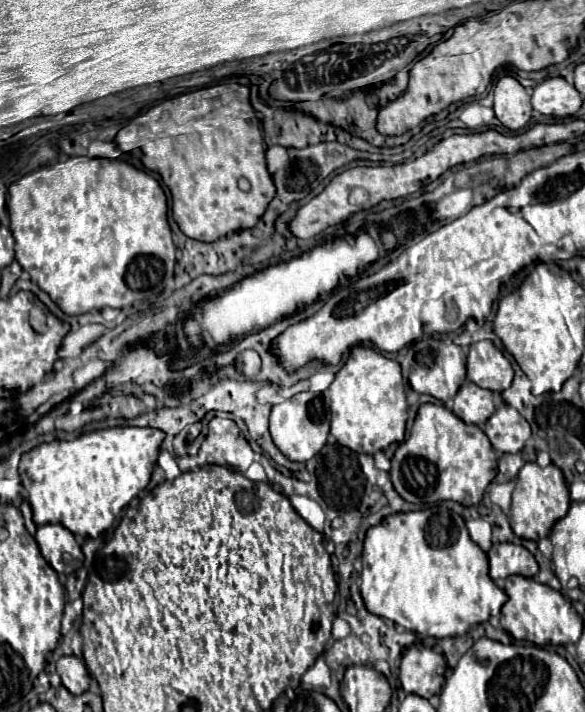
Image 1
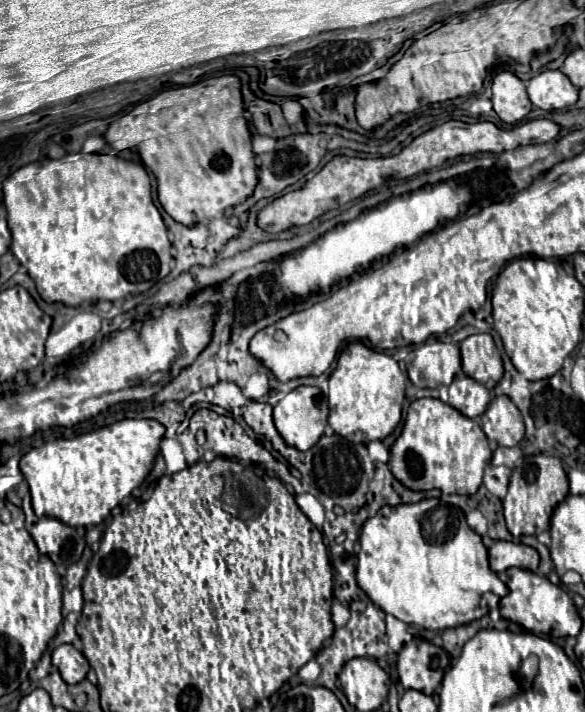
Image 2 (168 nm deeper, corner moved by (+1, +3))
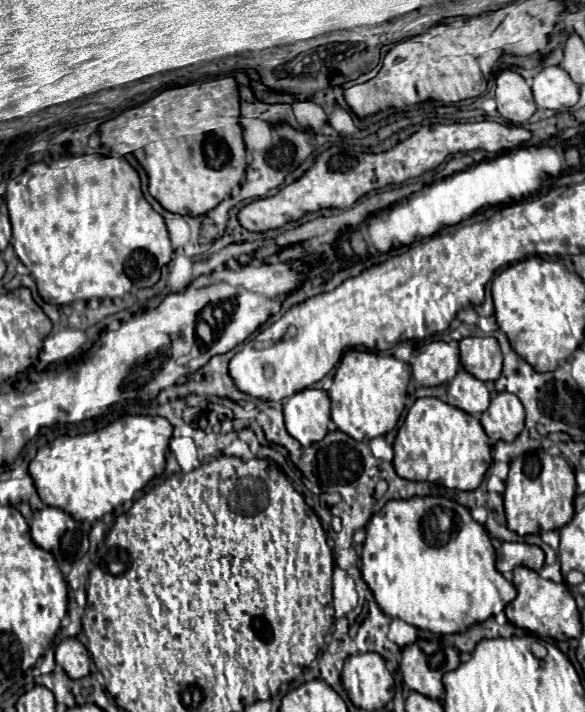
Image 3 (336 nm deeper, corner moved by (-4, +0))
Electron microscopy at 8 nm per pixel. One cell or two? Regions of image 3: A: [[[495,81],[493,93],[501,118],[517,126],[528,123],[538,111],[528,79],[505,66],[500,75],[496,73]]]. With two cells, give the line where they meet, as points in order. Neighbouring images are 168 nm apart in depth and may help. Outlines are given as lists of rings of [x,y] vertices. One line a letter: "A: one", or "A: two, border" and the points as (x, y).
A: one

